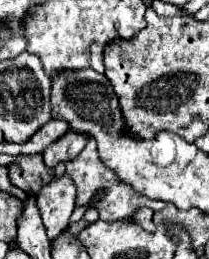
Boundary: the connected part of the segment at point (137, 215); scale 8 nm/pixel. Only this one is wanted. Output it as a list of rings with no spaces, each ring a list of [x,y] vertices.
[[[140,208],[140,210],[136,210],[136,212],[132,212],[130,216],[126,216],[128,220],[132,220],[132,222],[136,222],[136,224],[140,224],[146,232],[154,232],[156,230],[156,226],[154,226],[154,222],[152,222],[152,210],[150,208]]]

